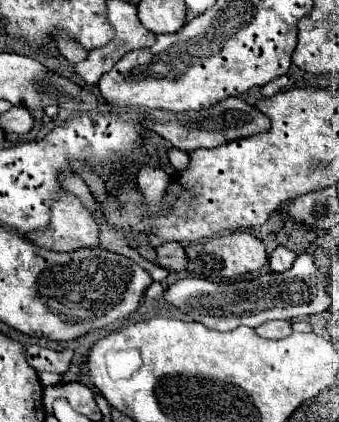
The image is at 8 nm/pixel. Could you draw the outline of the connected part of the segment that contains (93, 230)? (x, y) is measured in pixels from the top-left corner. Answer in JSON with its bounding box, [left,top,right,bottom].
[24,191,102,251]

